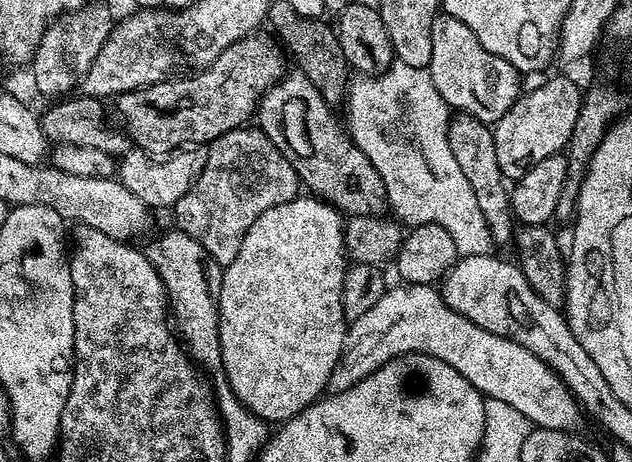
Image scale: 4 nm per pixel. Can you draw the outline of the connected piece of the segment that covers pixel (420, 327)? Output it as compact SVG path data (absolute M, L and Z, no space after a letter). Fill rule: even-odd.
M404 282L398 285L398 288L386 290L367 314L348 325L340 362L333 368L327 385L330 393L346 392L402 354L420 354L447 362L459 370L471 386L480 390L482 396L507 402L507 406L519 410L530 425L560 432L576 429L583 417L576 398L538 356L531 354L531 350L475 326L448 308L434 285Z

